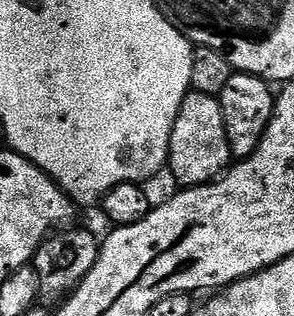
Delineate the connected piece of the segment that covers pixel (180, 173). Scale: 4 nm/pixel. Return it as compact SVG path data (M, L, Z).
M190 90L186 95L183 105L179 109L179 117L175 117L175 129L171 129L171 145L169 146L168 174L173 174L173 179L182 188L202 187L204 183L214 182L230 166L233 154L227 141L227 129L223 125L223 109L218 96L208 95Z

